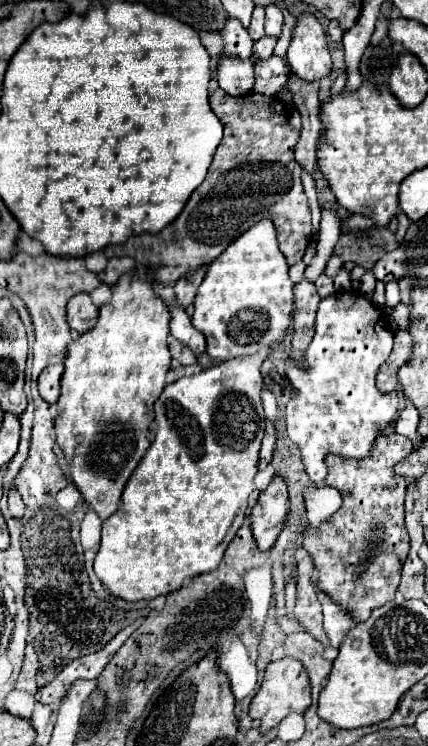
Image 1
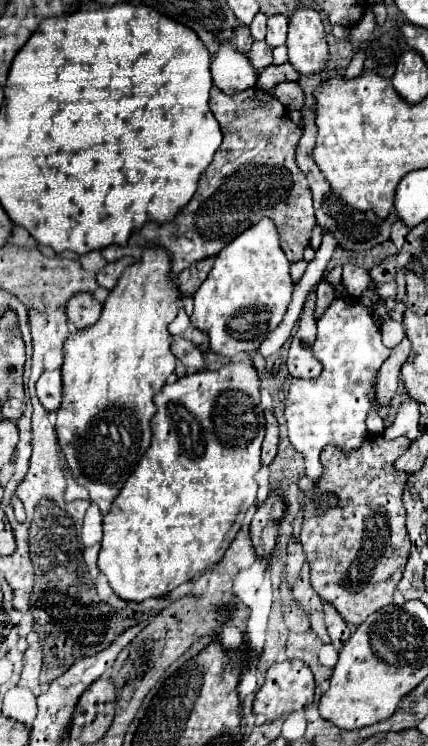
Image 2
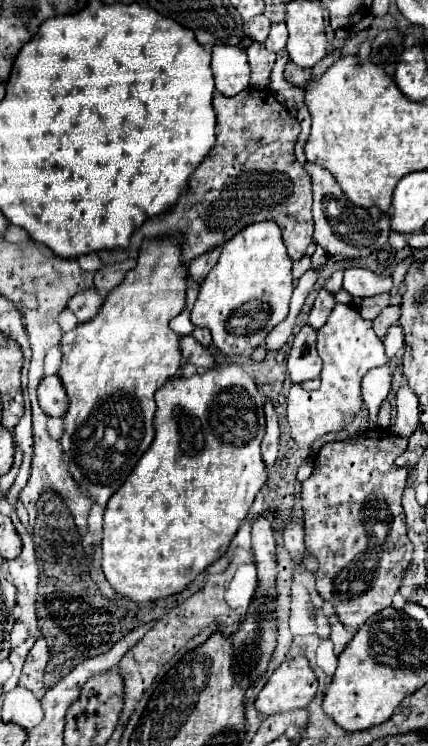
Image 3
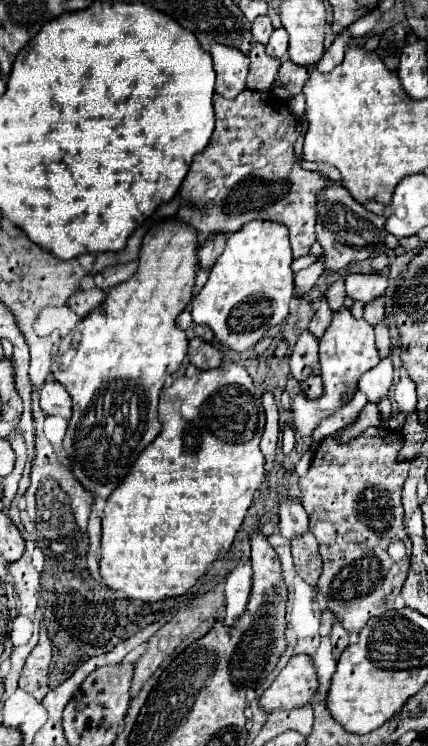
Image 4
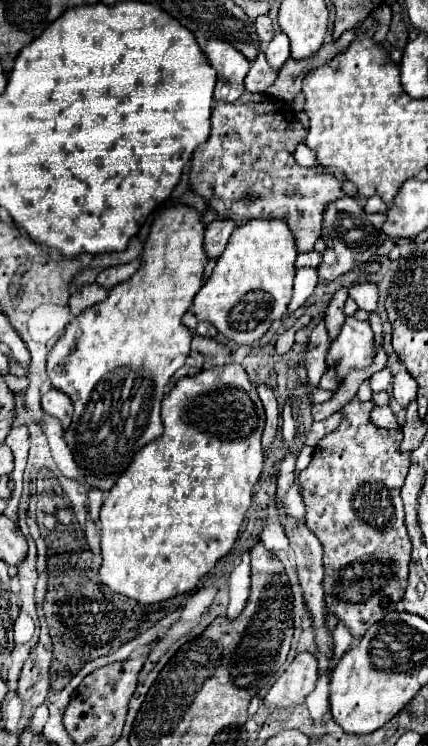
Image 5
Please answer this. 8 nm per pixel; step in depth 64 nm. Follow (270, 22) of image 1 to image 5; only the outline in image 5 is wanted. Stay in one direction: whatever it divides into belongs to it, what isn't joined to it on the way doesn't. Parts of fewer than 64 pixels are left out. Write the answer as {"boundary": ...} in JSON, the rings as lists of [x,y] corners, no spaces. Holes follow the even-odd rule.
{"boundary":[[[284,32],[274,34],[274,38],[270,40],[270,44],[266,46],[264,52],[266,52],[266,58],[272,64],[272,68],[274,70],[280,70],[282,64],[290,58],[290,42],[288,42],[288,36]]]}

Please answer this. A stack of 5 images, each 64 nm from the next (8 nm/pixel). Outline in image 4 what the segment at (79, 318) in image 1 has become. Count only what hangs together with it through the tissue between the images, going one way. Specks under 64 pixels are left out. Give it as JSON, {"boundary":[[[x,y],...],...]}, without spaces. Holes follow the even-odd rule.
{"boundary":[[[92,288],[92,290],[80,290],[80,292],[76,292],[76,294],[72,294],[70,296],[70,300],[68,300],[68,306],[80,316],[80,318],[86,318],[94,308],[98,308],[100,304],[102,304],[102,300],[104,300],[104,292],[102,290],[98,290],[98,288]]]}

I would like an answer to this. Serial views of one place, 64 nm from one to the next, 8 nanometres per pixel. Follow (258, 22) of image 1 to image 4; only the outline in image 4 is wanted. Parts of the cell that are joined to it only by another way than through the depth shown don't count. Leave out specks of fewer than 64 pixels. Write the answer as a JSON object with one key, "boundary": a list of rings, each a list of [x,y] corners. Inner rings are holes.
{"boundary":[[[258,16],[254,22],[252,22],[252,36],[256,42],[260,44],[266,44],[270,34],[272,34],[272,24],[270,24],[270,18],[268,16]]]}

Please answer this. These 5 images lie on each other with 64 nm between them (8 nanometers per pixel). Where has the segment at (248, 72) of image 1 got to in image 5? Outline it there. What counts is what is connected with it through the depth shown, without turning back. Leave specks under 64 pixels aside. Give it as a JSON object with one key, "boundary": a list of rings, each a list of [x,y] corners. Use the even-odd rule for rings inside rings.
{"boundary":[[[210,40],[204,48],[204,54],[218,72],[214,98],[222,102],[238,100],[244,92],[244,78],[250,70],[250,60],[244,54],[236,52],[236,48],[230,44],[218,40]]]}

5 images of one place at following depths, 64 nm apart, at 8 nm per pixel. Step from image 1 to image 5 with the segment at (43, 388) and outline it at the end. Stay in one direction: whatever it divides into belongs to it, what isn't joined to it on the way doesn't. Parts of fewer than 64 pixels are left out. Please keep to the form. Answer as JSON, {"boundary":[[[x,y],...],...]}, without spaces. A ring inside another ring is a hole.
{"boundary":[[[50,388],[44,396],[42,396],[42,410],[44,414],[56,416],[62,420],[62,426],[68,428],[70,418],[72,418],[72,402],[68,400],[68,396],[62,390]]]}

